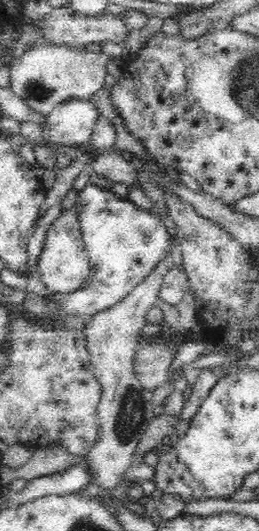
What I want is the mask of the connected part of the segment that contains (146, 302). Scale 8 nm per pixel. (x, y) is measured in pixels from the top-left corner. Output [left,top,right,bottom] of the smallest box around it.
[86,254,174,490]

